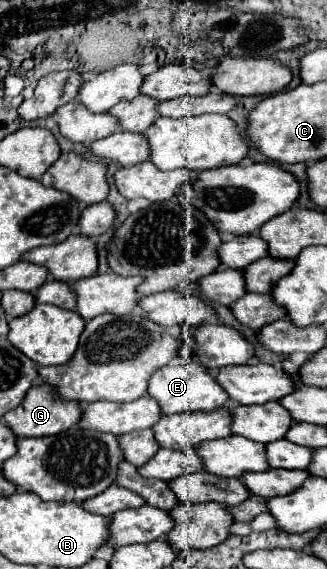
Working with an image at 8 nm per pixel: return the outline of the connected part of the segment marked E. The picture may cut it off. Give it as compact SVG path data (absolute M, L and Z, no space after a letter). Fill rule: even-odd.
M174 362L168 364L164 368L160 368L158 372L154 372L154 376L150 378L148 384L148 396L156 398L162 412L164 414L182 414L182 412L210 412L210 410L218 410L222 408L230 396L226 396L224 388L218 384L218 380L208 372L208 368L200 362Z

